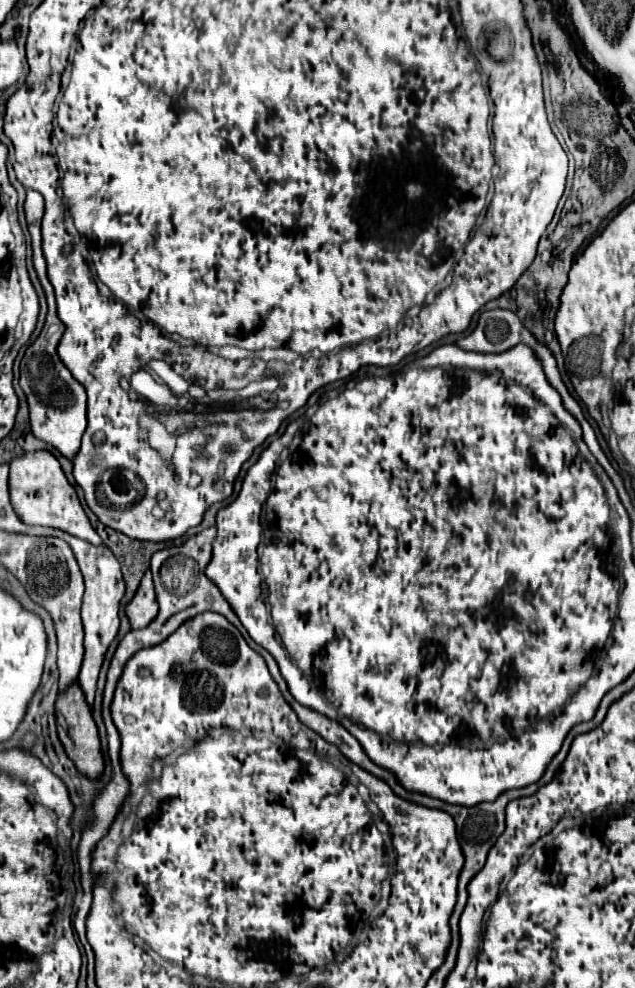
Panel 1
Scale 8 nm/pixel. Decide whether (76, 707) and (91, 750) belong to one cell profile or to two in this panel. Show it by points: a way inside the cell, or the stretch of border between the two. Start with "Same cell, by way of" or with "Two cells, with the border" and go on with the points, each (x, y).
Same cell, by way of (84, 719)

